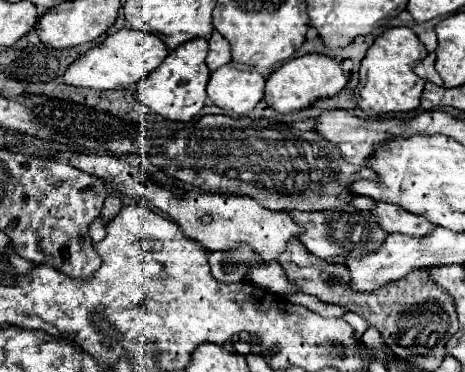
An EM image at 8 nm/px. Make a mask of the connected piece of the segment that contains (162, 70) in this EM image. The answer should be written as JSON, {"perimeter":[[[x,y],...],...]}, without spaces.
{"perimeter":[[[194,38],[176,50],[168,54],[164,64],[156,68],[156,72],[150,72],[138,88],[138,98],[156,114],[168,118],[168,120],[180,120],[188,122],[194,118],[202,106],[206,104],[206,84],[210,80],[210,70],[206,66],[206,54],[208,54],[208,40]]]}

